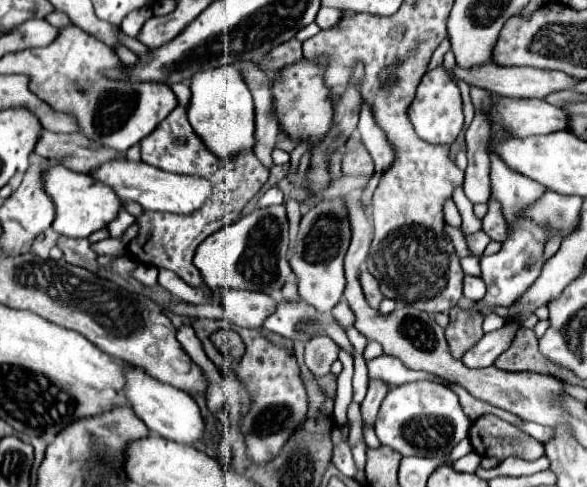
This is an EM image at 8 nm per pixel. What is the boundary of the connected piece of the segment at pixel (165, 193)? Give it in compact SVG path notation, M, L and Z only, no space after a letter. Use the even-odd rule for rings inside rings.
M128 159L104 163L92 173L92 177L110 185L124 201L138 201L146 211L164 211L176 215L190 215L200 209L200 205L208 201L214 189L214 185L202 177L174 175L168 171L160 171L158 167L152 167L148 163L132 163Z

